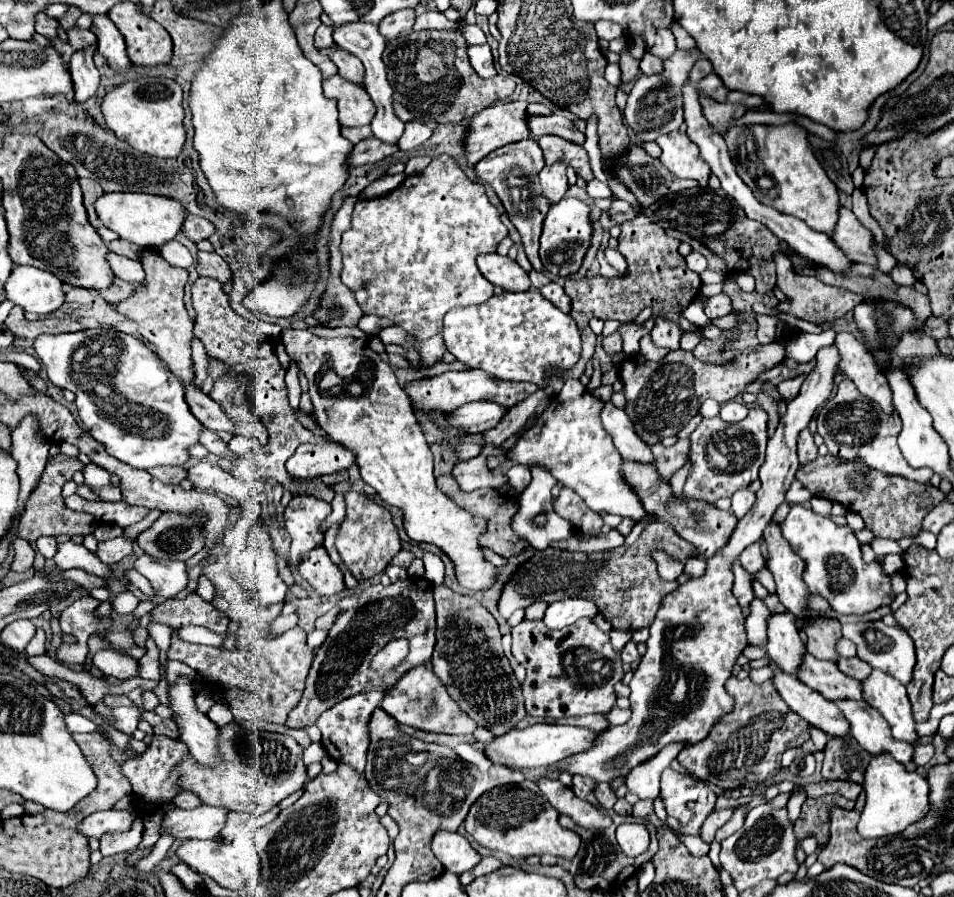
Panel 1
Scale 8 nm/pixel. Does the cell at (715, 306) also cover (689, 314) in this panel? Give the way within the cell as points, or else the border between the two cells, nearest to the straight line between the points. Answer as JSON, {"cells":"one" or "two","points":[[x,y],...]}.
{"cells":"two","points":[[709,298],[703,303],[703,311],[711,320]]}

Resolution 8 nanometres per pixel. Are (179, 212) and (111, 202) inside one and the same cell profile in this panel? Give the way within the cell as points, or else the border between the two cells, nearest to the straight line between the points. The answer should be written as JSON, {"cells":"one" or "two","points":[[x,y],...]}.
{"cells":"one","points":[[112,205]]}

